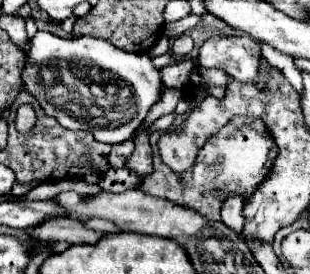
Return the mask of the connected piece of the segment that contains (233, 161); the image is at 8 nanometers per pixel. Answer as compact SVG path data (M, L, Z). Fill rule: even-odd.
M233 116L229 120L229 124L216 134L216 140L208 141L201 148L193 168L187 170L187 172L181 172L181 174L175 174L173 170L169 170L169 166L165 166L161 162L159 150L157 150L159 136L161 134L151 134L155 170L153 170L151 176L147 176L141 182L141 190L145 194L165 198L165 200L175 202L179 206L193 208L209 220L221 220L219 214L221 214L223 202L221 202L219 196L223 196L223 200L227 200L233 194L241 196L243 200L253 196L257 186L269 176L269 172L273 168L273 162L277 158L277 144L275 144L271 134L267 138L265 124L257 118L247 118L247 116ZM267 146L269 146L269 162L267 162ZM213 190L219 190L219 194L213 196Z

